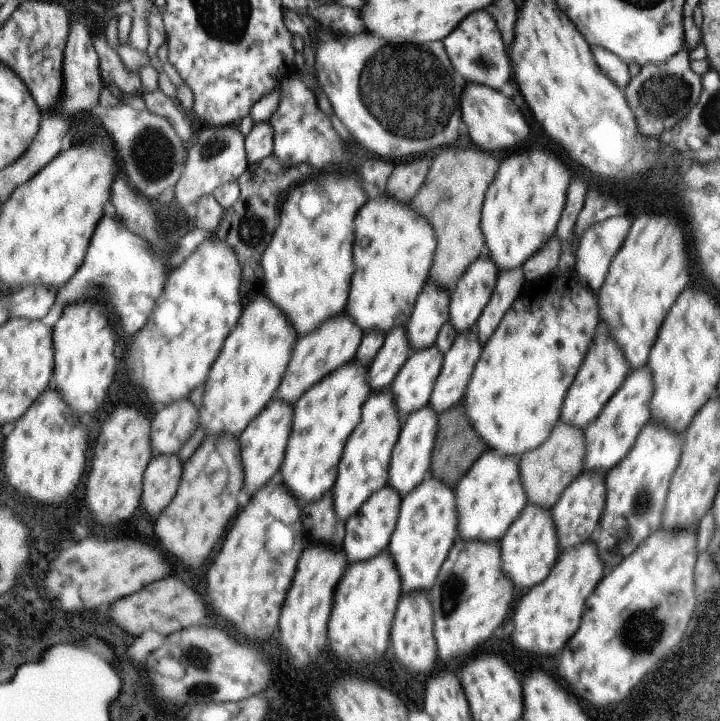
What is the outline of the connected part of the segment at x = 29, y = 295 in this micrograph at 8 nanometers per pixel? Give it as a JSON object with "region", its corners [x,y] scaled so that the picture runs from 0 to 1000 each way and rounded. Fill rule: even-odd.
{"region":[[[39,398],[15,406],[8,427],[15,441],[57,445],[78,422],[78,405],[61,398]]]}

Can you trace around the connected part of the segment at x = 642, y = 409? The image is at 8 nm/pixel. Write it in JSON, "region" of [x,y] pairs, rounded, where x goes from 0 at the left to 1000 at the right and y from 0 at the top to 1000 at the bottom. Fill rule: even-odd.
{"region":[[[901,508],[876,513],[857,548],[838,566],[835,577],[813,596],[815,632],[813,653],[844,655],[857,648],[876,627],[893,592],[906,583],[904,556],[908,548],[908,527]]]}

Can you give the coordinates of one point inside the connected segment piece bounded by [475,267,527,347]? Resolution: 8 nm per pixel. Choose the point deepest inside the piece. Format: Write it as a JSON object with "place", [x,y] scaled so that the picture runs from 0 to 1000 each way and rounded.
{"place":[710,394]}

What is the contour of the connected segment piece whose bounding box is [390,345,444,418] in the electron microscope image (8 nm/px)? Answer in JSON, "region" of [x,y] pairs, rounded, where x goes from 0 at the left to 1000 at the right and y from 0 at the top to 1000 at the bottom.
{"region":[[[607,480],[576,485],[542,535],[560,580],[597,560],[604,531],[614,515],[617,491]]]}

